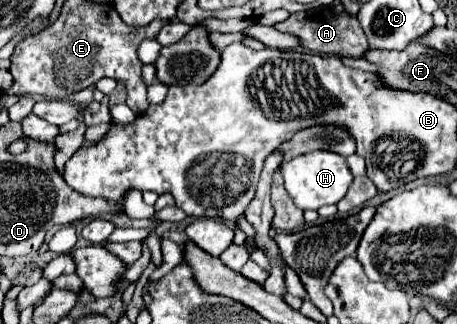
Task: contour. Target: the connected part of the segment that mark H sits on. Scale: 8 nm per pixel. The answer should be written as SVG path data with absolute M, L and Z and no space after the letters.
M315 150L297 156L295 160L283 162L281 174L285 180L285 190L293 198L295 206L299 206L301 210L319 210L325 204L337 204L347 194L349 184L353 182L353 174L345 158L335 152L323 152L323 150Z

